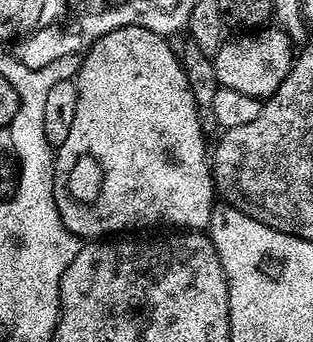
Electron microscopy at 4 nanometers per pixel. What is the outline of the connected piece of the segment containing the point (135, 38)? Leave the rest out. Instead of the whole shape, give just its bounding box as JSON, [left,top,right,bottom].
[55,24,215,240]

